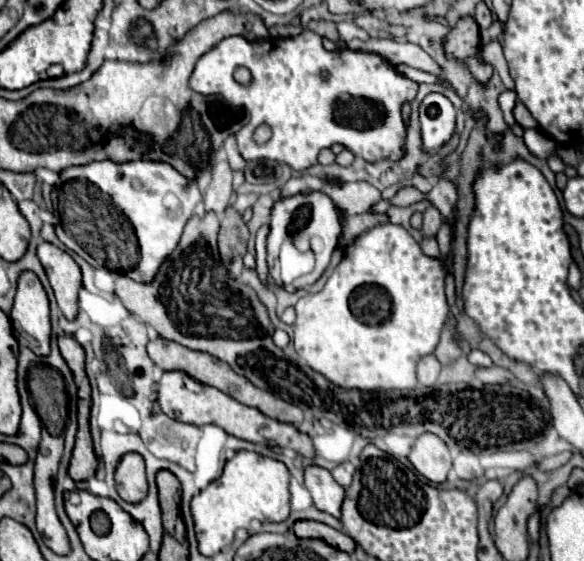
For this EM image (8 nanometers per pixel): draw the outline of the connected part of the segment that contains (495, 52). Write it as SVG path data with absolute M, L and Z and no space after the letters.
M496 40L490 42L490 44L486 44L486 46L482 46L482 48L478 50L478 60L480 60L482 64L490 64L490 66L500 74L504 86L506 86L508 90L514 90L514 80L512 80L512 76L510 76L510 72L508 72L508 64L506 64L506 58L504 58L502 46L500 46Z

